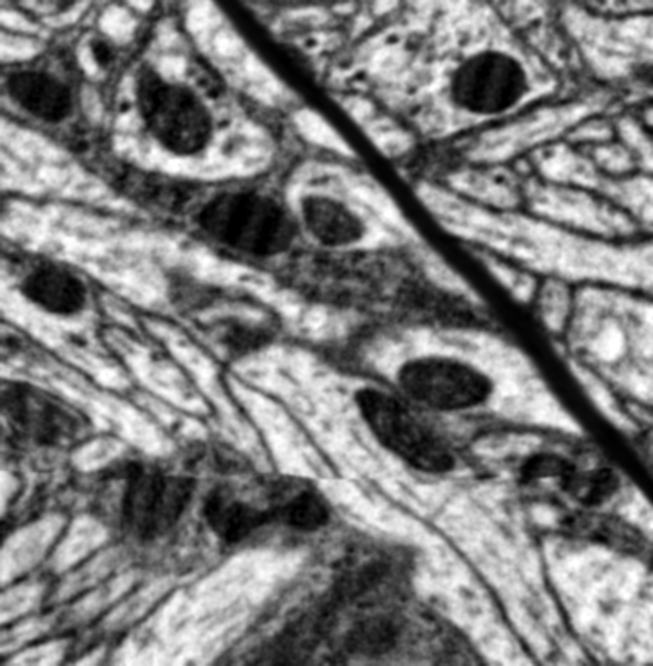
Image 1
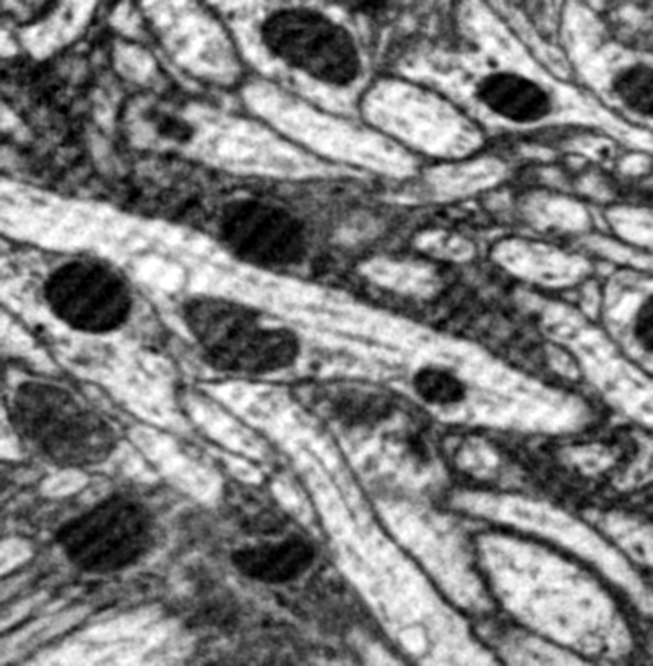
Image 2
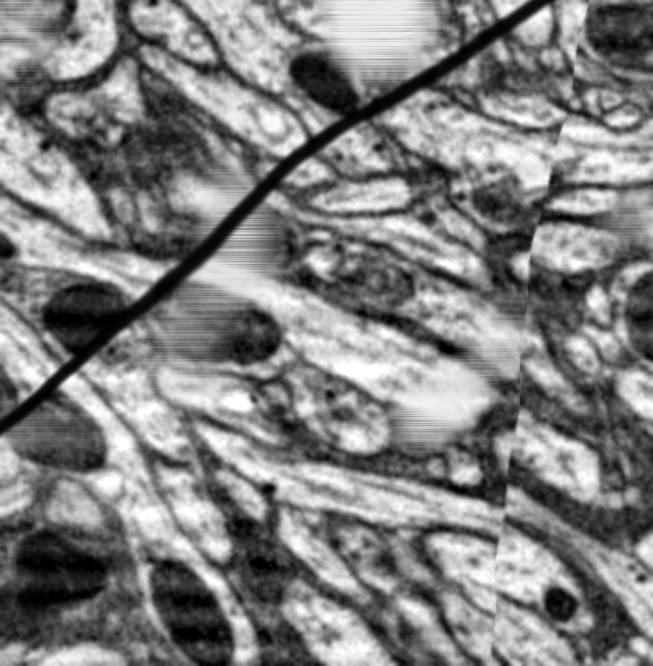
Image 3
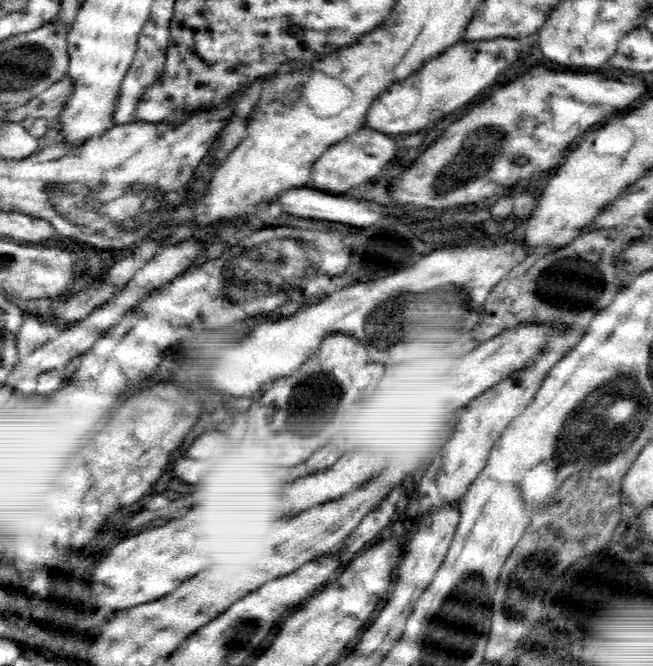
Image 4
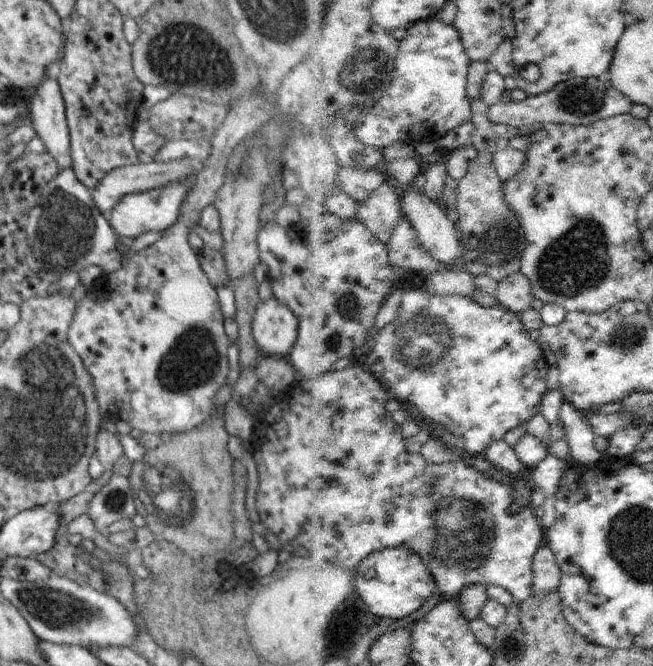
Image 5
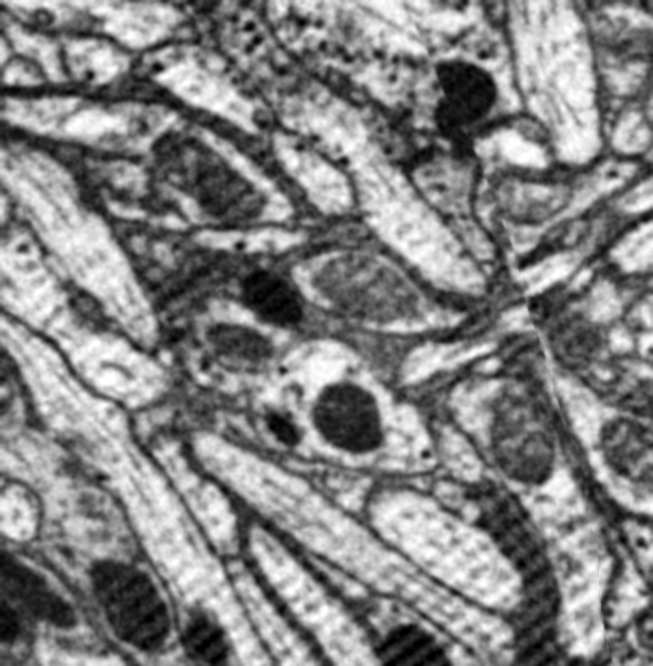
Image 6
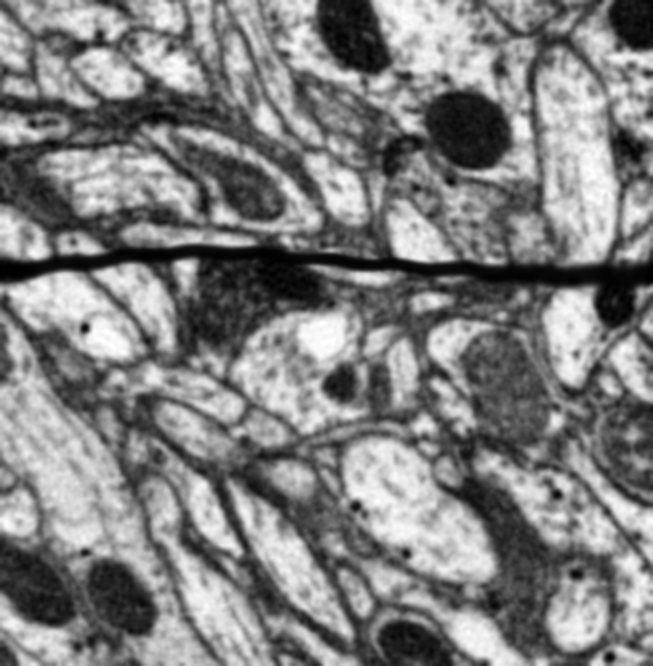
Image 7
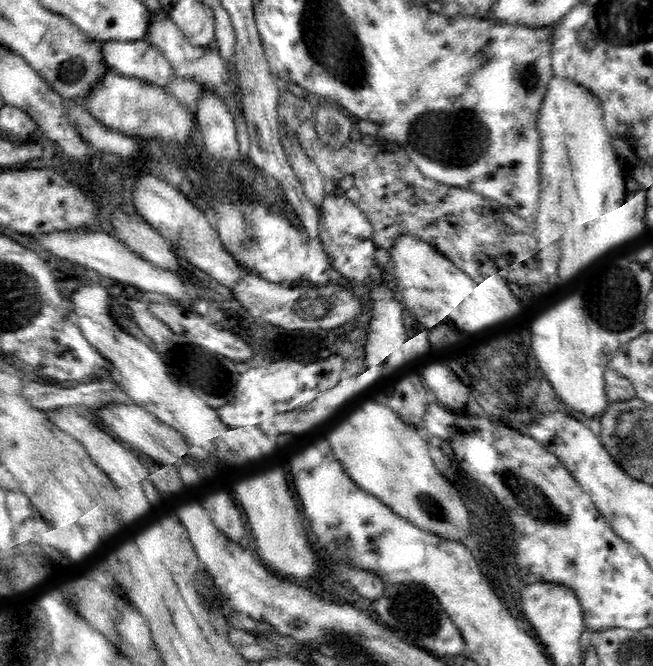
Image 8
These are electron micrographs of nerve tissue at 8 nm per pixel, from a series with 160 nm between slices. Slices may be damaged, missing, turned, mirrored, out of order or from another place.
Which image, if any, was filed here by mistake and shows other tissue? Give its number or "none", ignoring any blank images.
5

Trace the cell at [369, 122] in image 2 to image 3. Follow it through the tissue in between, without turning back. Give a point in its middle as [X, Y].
[503, 178]

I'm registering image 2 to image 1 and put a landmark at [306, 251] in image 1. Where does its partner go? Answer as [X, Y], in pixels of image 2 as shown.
[316, 259]

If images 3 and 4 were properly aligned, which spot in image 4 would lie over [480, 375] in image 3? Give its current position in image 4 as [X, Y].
[170, 373]

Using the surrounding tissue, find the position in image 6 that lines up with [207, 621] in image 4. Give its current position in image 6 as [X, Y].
[445, 636]

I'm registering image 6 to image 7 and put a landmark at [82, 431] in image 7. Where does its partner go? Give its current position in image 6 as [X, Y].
[79, 454]

